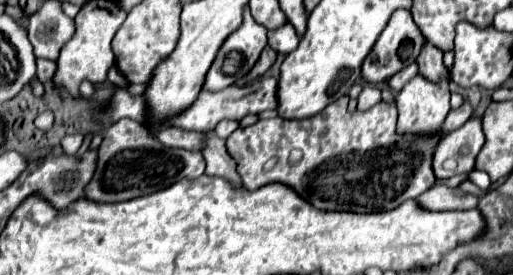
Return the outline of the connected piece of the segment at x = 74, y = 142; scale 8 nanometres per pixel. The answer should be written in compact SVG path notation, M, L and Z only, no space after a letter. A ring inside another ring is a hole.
M71 134L71 136L65 136L63 138L63 150L65 150L65 154L77 154L77 150L81 148L81 144L83 144L83 134Z

